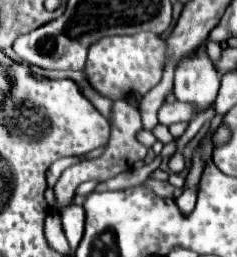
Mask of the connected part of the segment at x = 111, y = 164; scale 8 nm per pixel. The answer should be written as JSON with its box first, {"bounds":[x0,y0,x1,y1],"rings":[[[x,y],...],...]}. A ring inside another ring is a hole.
{"bounds":[53,102,147,208],"rings":[[[113,102],[113,124],[111,124],[111,138],[109,138],[107,150],[99,158],[93,158],[93,160],[87,160],[87,162],[79,162],[79,164],[67,168],[61,174],[61,178],[53,186],[55,204],[59,208],[65,208],[65,206],[73,204],[73,198],[75,198],[75,192],[77,192],[79,184],[83,184],[87,180],[105,182],[105,180],[109,180],[109,178],[113,178],[113,176],[129,170],[137,160],[143,160],[145,154],[147,154],[147,148],[137,140],[137,132],[141,128],[143,128],[141,116],[139,116],[139,110],[135,106],[131,106],[129,102]]]}

